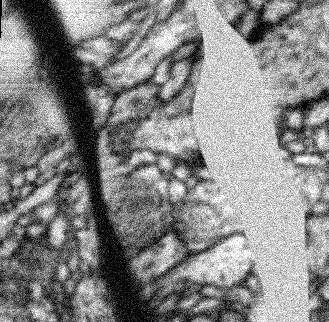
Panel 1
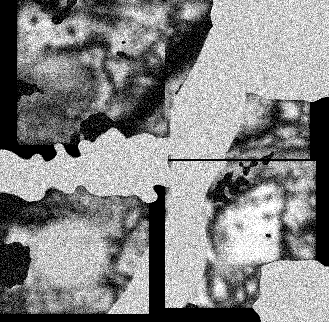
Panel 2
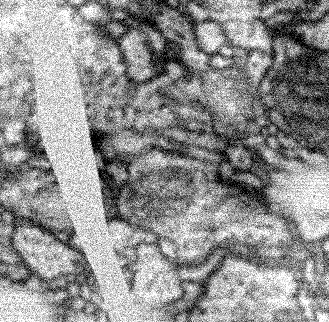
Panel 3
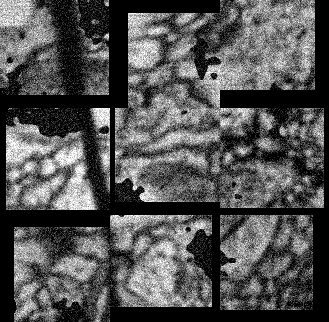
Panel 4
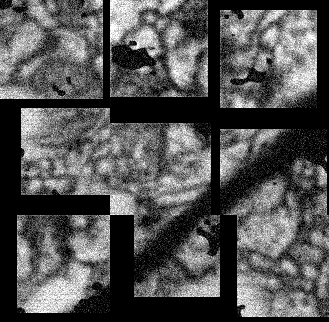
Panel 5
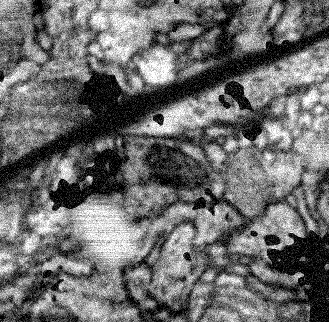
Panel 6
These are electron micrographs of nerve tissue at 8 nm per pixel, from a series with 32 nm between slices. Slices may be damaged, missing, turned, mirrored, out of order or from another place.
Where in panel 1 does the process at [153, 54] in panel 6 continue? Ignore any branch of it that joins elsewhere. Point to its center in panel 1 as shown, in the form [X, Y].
[98, 52]

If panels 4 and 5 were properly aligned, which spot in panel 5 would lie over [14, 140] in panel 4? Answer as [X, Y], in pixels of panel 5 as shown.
[28, 146]

